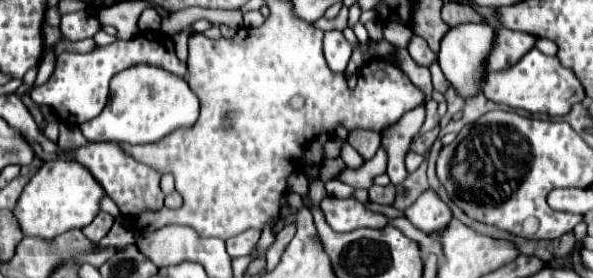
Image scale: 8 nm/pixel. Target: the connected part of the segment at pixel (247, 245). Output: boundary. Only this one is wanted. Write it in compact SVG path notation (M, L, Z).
M247 229L243 235L237 235L233 239L227 239L227 253L231 257L239 257L239 255L249 255L253 245L259 241L261 231L257 229Z

